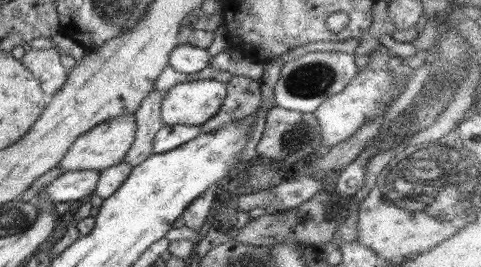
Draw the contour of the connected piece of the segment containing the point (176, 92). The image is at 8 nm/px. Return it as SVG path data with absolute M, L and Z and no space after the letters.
M219 80L177 84L162 100L161 122L165 126L201 127L219 112L226 96L226 84Z

